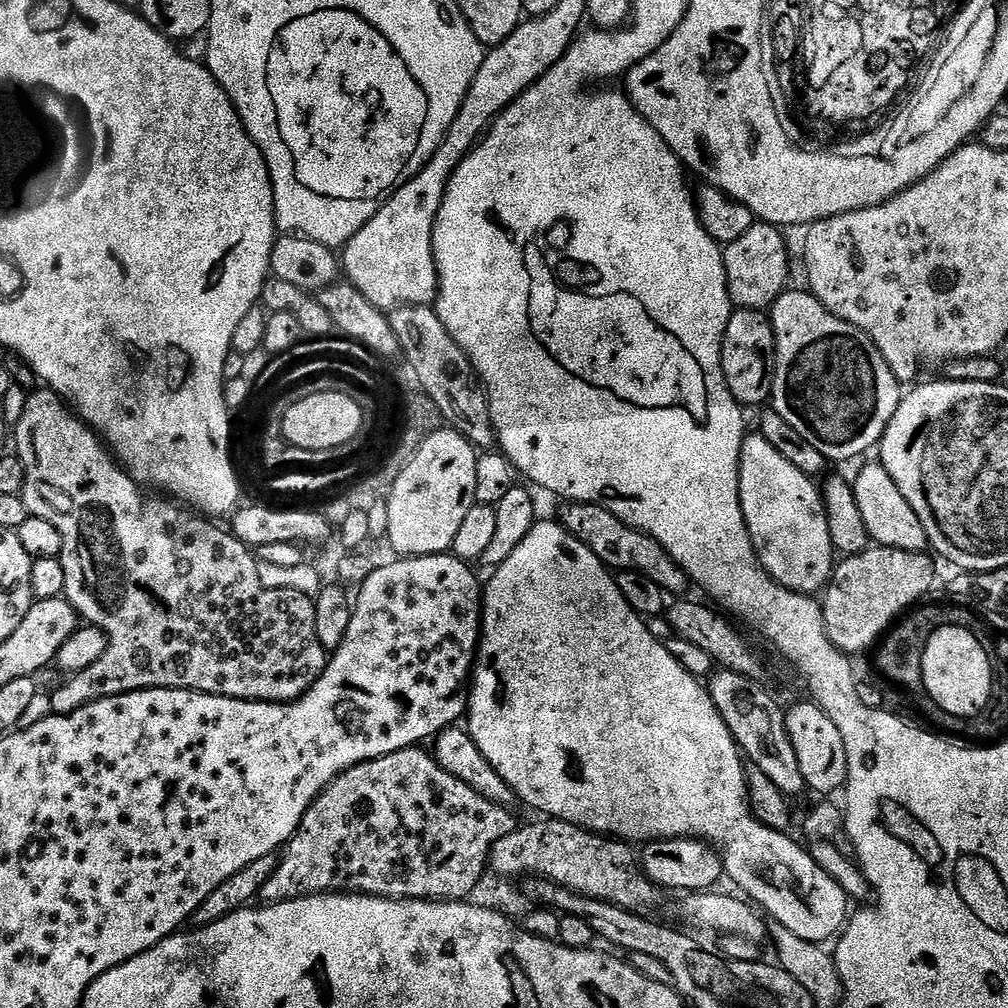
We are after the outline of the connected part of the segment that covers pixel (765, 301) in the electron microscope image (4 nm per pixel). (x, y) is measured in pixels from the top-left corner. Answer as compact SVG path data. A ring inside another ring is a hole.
M753 222L742 238L724 248L726 282L733 309L764 312L789 287L788 244L780 232L783 231L775 224Z

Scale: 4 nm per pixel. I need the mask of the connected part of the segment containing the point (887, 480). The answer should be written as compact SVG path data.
M878 462L868 464L854 477L852 484L854 498L857 499L859 513L866 524L869 541L882 548L897 548L903 552L924 552L927 549L930 532L924 529L916 508L904 497L904 488L894 486L894 478Z

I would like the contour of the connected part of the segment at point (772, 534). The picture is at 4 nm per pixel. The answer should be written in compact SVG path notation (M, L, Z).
M759 434L745 435L742 442L740 505L750 542L768 575L791 592L819 593L834 571L830 522L821 489Z

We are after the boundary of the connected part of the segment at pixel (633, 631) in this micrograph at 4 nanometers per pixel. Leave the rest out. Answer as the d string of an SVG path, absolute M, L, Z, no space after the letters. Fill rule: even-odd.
M541 519L536 523L530 534L518 542L514 554L510 554L506 562L495 565L493 572L496 573L486 580L482 588L482 635L470 677L466 709L466 727L478 750L482 750L482 758L494 766L494 770L502 776L502 782L510 786L521 805L529 804L545 817L565 820L574 826L585 828L587 832L599 832L625 842L677 840L680 836L686 836L711 844L720 853L724 876L732 879L753 905L764 904L763 911L768 911L775 923L786 926L786 930L794 930L798 938L806 938L815 944L824 944L828 939L831 941L843 929L849 915L848 895L814 862L807 847L799 848L791 840L791 835L767 828L753 816L748 798L745 757L723 721L722 714L715 708L707 687L697 677L689 674L678 658L670 654L663 639L650 634L645 617L635 612L630 602L626 602L608 565L602 563L585 544L578 542L578 538L566 531L563 524L552 520Z

